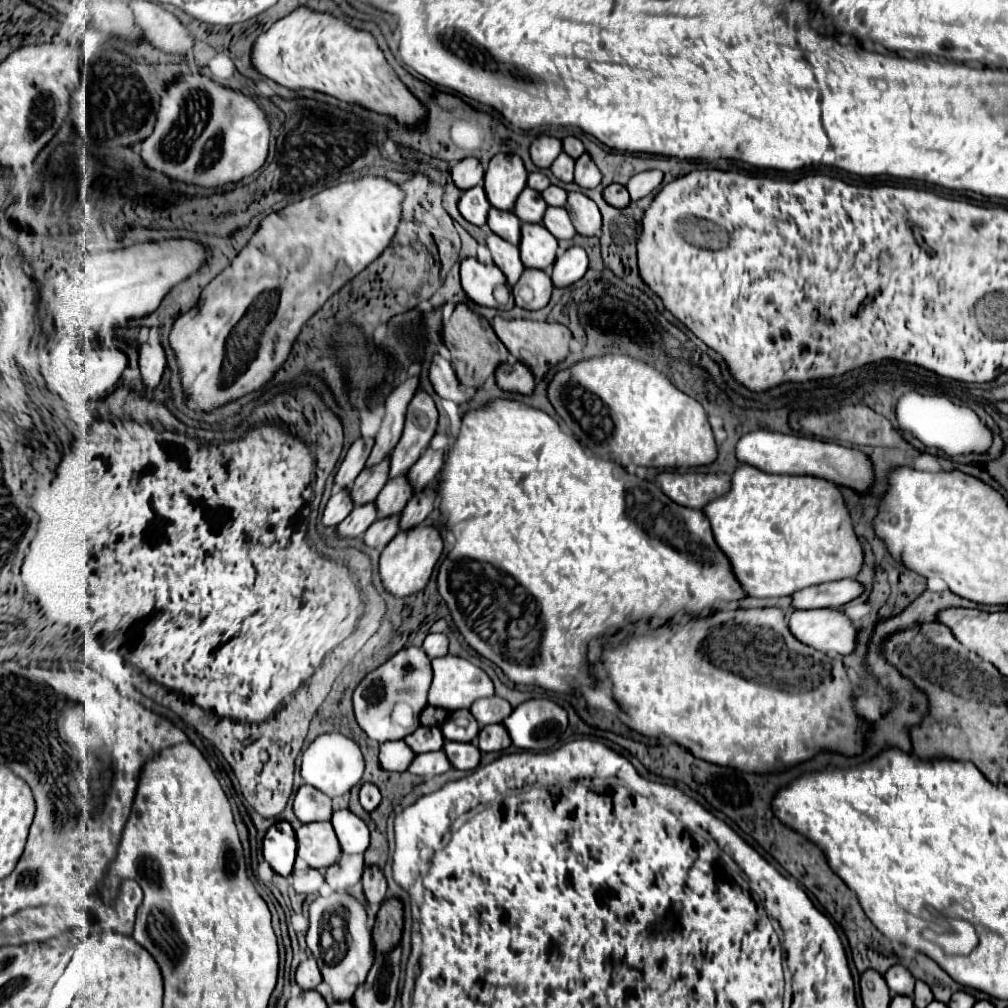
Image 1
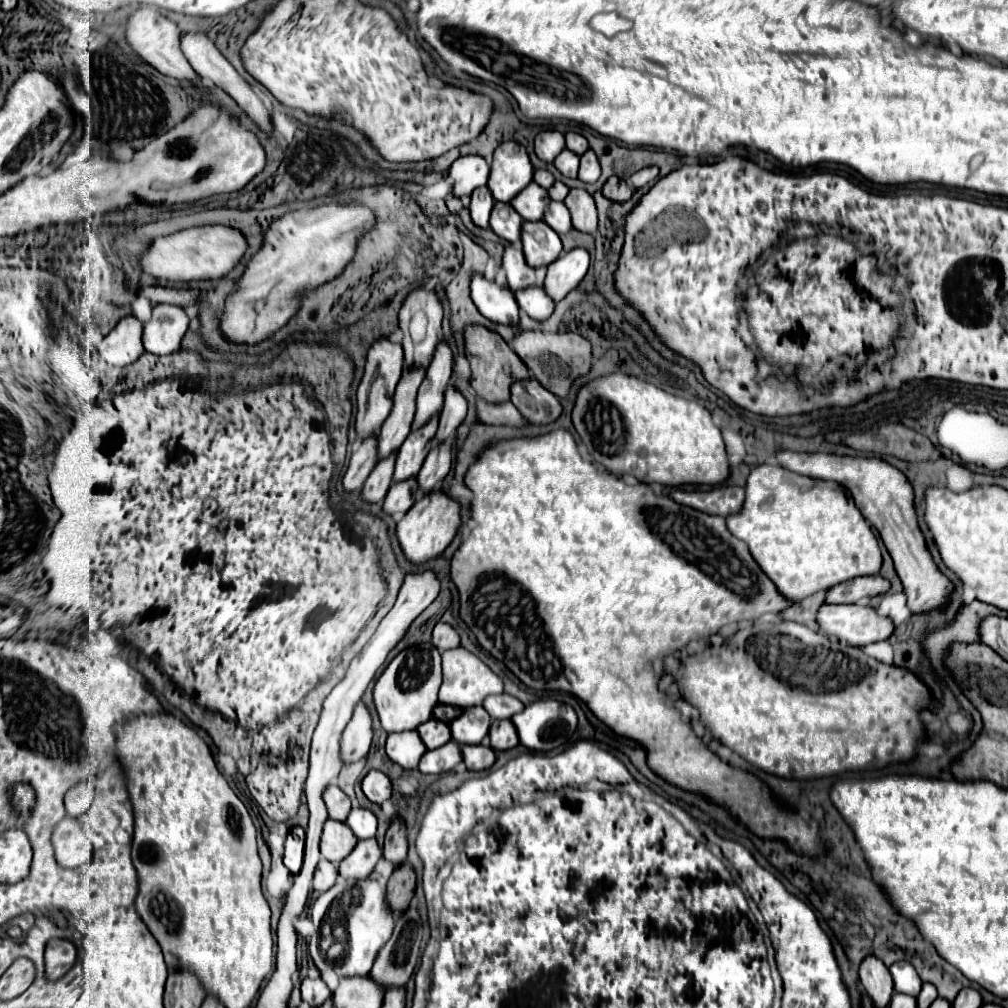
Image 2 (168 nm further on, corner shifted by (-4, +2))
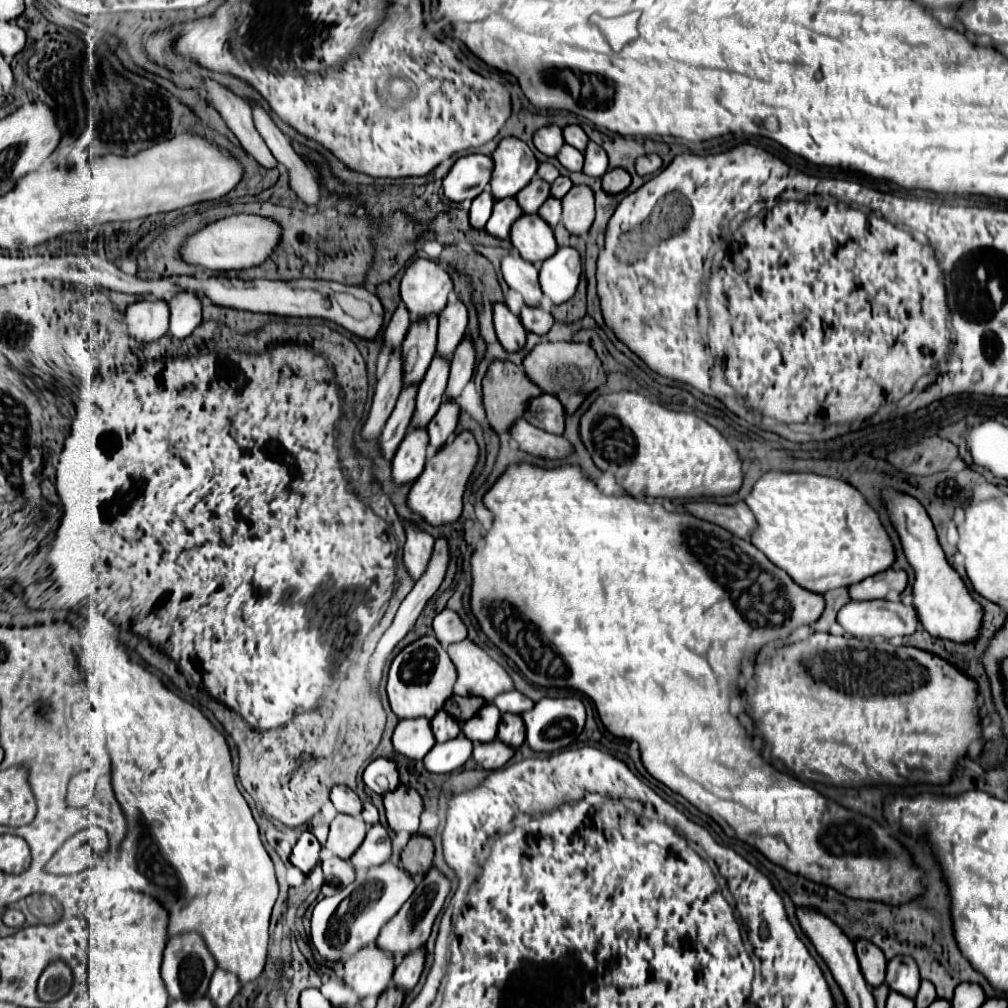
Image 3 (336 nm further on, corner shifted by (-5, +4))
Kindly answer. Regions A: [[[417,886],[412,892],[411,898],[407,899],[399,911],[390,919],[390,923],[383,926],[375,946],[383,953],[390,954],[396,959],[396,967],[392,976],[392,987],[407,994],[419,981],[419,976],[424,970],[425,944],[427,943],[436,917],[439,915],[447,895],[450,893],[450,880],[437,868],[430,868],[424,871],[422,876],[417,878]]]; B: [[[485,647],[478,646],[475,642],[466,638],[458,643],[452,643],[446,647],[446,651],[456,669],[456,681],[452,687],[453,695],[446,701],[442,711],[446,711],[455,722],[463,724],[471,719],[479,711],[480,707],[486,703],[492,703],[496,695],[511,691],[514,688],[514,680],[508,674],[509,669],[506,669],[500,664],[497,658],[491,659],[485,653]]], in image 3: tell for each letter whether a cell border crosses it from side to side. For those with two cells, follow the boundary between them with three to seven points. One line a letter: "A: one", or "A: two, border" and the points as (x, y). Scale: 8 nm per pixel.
A: two, border (424, 946), (408, 953), (397, 963)
B: two, border (454, 694), (480, 697), (486, 702)

